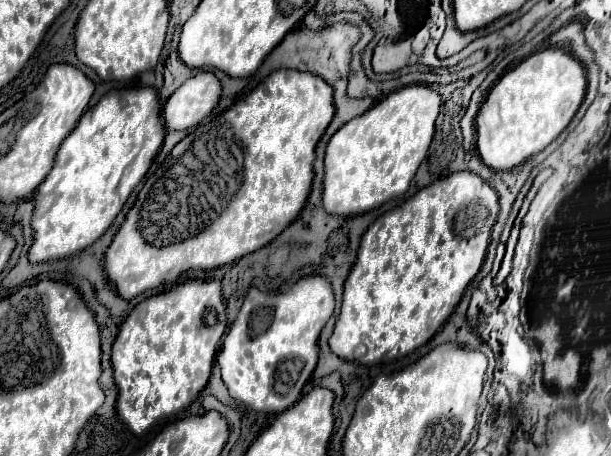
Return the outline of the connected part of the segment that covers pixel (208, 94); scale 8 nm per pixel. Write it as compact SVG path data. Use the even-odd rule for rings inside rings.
M201 72L179 86L163 106L167 130L187 130L213 112L223 86L211 72Z

